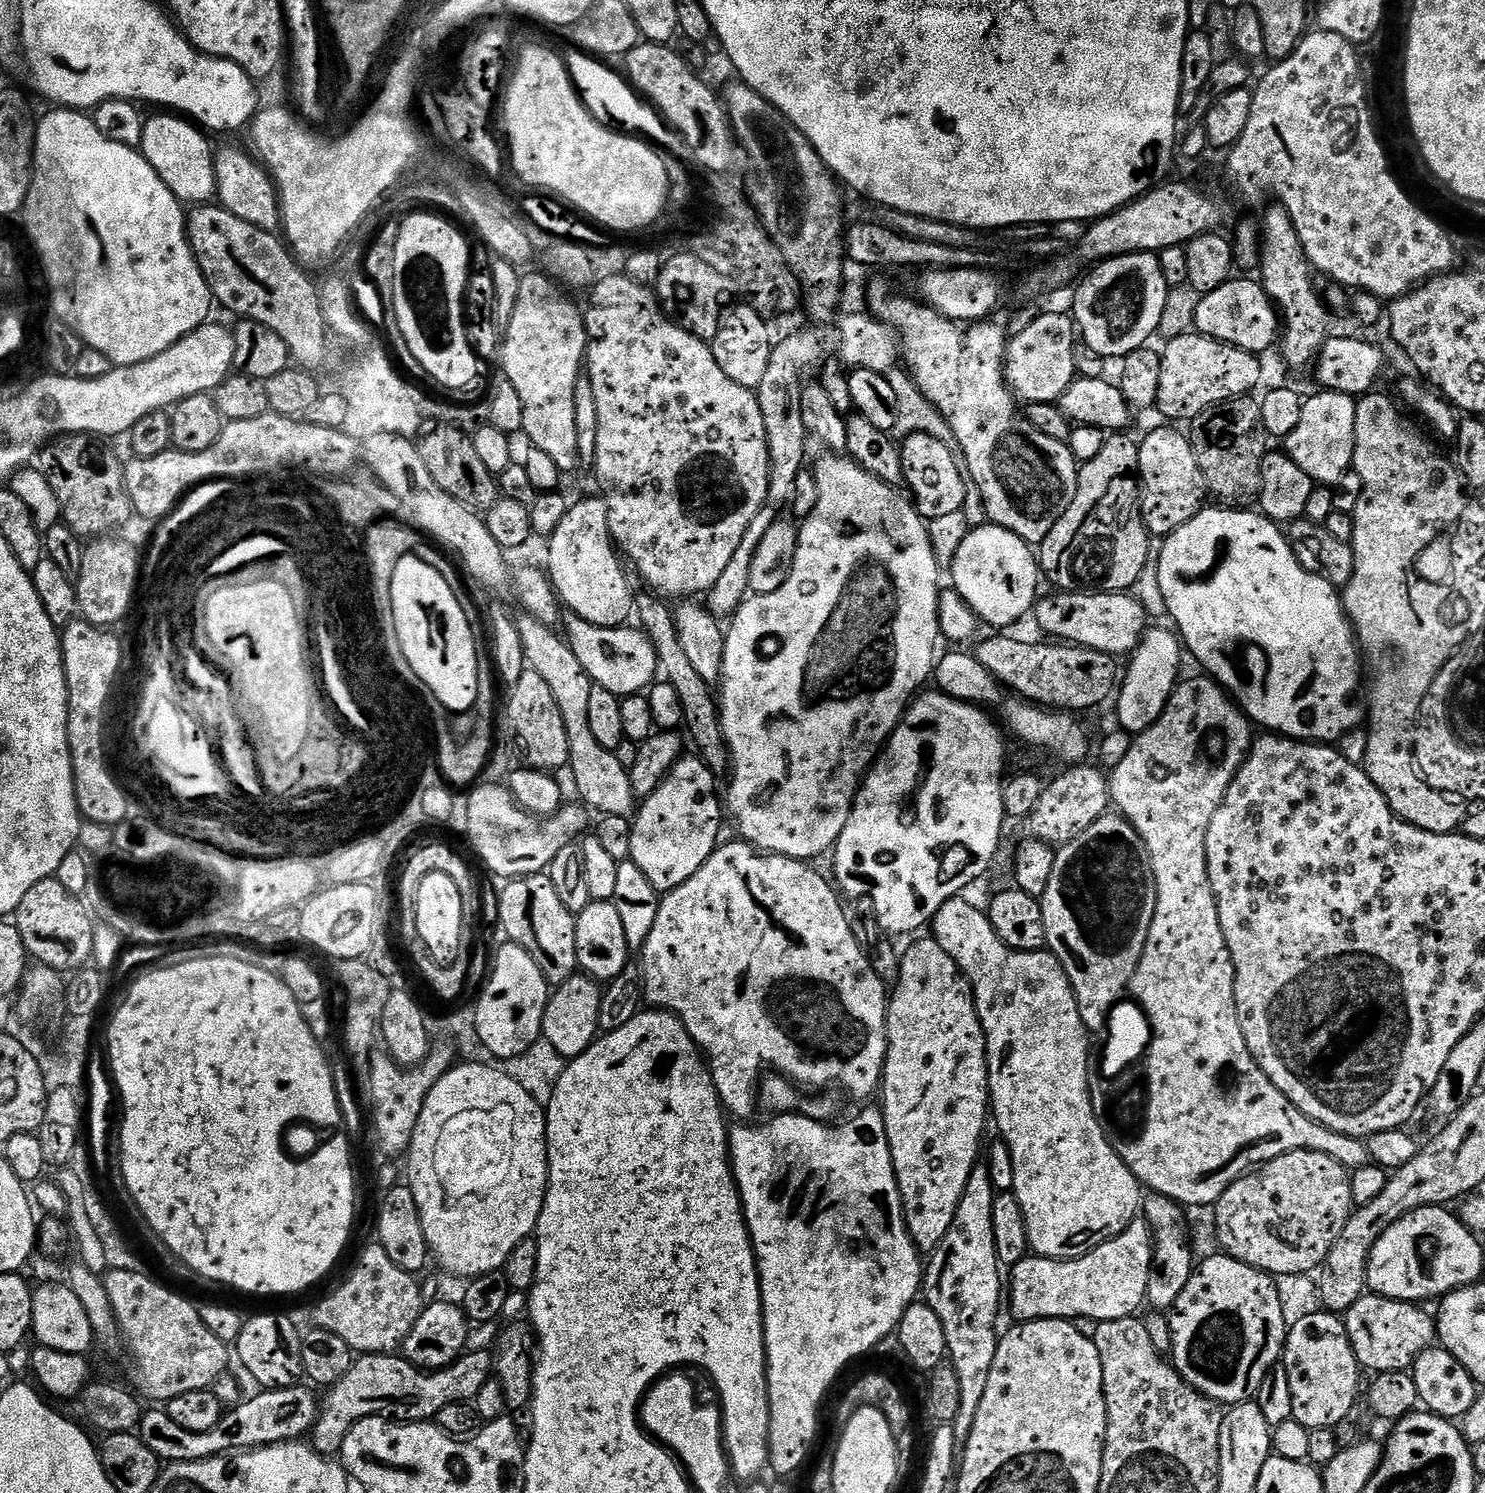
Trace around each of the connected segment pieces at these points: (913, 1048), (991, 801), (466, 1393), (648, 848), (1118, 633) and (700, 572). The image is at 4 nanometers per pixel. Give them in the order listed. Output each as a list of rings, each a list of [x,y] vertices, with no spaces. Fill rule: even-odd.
[[[935,938],[916,940],[908,949],[903,949],[900,957],[900,977],[895,987],[891,989],[888,1002],[888,1057],[884,1059],[884,1075],[882,1077],[882,1096],[884,1092],[884,1125],[888,1135],[888,1145],[892,1155],[892,1165],[896,1171],[896,1181],[900,1187],[900,1194],[904,1198],[904,1221],[908,1233],[916,1243],[921,1253],[931,1254],[950,1230],[954,1222],[955,1211],[959,1208],[960,1196],[966,1189],[967,1179],[976,1167],[980,1156],[980,1139],[984,1136],[984,1123],[990,1120],[990,1097],[988,1094],[988,1039],[984,1036],[984,1028],[980,1025],[980,1016],[976,1012],[976,998],[967,976],[960,967],[942,950],[942,946]]]
[[[939,690],[925,691],[913,699],[909,709],[904,714],[900,725],[892,732],[888,743],[884,745],[876,763],[868,769],[862,787],[856,794],[856,801],[852,803],[852,813],[836,840],[834,857],[836,856],[836,880],[839,891],[845,897],[869,896],[872,899],[871,911],[874,913],[875,923],[896,936],[904,936],[907,932],[916,932],[919,928],[927,929],[931,925],[936,912],[947,900],[959,897],[963,888],[971,886],[975,880],[980,880],[988,872],[988,867],[996,860],[1000,852],[1000,835],[1004,832],[1006,815],[1003,806],[1003,790],[1006,783],[1004,776],[1004,736],[1001,725],[987,716],[983,707],[974,703],[964,703],[954,697],[947,696]]]
[[[465,1351],[464,1355],[455,1360],[450,1367],[435,1370],[415,1368],[400,1354],[364,1354],[353,1359],[347,1374],[337,1384],[331,1385],[325,1391],[328,1393],[319,1401],[316,1422],[312,1425],[310,1433],[311,1447],[320,1455],[332,1458],[339,1453],[348,1431],[368,1416],[382,1416],[393,1422],[432,1422],[435,1421],[438,1410],[442,1410],[442,1406],[475,1401],[478,1390],[482,1390],[482,1386],[486,1386],[486,1382],[493,1379],[494,1356],[491,1351],[489,1353],[472,1351]]]
[[[681,755],[650,795],[643,797],[631,821],[630,858],[650,878],[661,894],[673,892],[682,882],[694,878],[717,849],[716,839],[722,823],[722,800],[716,797],[718,776],[699,755]]]
[[[1061,593],[1041,597],[1034,608],[1039,626],[1053,639],[1106,653],[1115,658],[1131,655],[1147,631],[1150,617],[1129,593]]]
[[[623,274],[596,280],[590,293],[592,297],[589,298],[588,308],[586,304],[584,312],[584,325],[588,331],[586,375],[594,386],[594,402],[598,406],[598,437],[592,471],[596,474],[601,497],[607,506],[608,532],[613,543],[618,545],[622,552],[624,547],[623,555],[632,559],[633,566],[640,571],[641,578],[649,584],[645,585],[653,593],[664,598],[696,598],[699,592],[707,594],[712,591],[718,578],[722,578],[730,558],[734,558],[734,550],[738,550],[738,542],[742,542],[746,526],[750,526],[754,514],[758,514],[758,510],[762,510],[762,506],[768,501],[768,479],[772,463],[766,422],[763,421],[762,410],[759,409],[757,393],[728,378],[715,361],[713,349],[694,333],[684,329],[676,320],[665,315],[656,292],[649,285],[640,284]]]

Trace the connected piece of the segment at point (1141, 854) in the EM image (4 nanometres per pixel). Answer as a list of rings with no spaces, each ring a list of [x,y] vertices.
[[[1105,814],[1098,818],[1090,830],[1078,834],[1074,842],[1063,845],[1056,852],[1049,885],[1044,895],[1039,897],[1042,918],[1045,919],[1047,949],[1054,953],[1058,962],[1062,962],[1068,981],[1076,991],[1082,1022],[1092,1034],[1096,1034],[1107,1022],[1120,995],[1129,991],[1132,975],[1144,953],[1156,909],[1156,879],[1146,842],[1142,842],[1136,827],[1123,814],[1112,815]]]

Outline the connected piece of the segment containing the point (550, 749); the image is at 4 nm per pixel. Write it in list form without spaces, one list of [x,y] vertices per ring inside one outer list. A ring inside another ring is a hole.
[[[525,667],[515,683],[511,685],[512,693],[508,696],[508,705],[500,716],[504,727],[504,736],[512,747],[521,765],[538,768],[542,772],[559,773],[559,768],[569,767],[570,745],[566,724],[550,685],[532,667]]]

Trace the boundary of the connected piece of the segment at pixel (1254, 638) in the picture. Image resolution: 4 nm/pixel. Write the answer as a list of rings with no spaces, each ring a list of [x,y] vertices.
[[[1212,506],[1205,507],[1204,511],[1200,512],[1195,516],[1193,520],[1190,522],[1186,522],[1182,525],[1178,530],[1174,530],[1167,536],[1165,546],[1163,546],[1161,550],[1161,561],[1158,562],[1158,579],[1159,585],[1162,588],[1162,595],[1166,600],[1166,606],[1168,607],[1168,616],[1170,620],[1173,620],[1176,625],[1174,625],[1175,631],[1179,633],[1182,637],[1182,644],[1185,649],[1188,648],[1192,651],[1192,656],[1197,660],[1198,663],[1201,664],[1203,671],[1207,673],[1211,679],[1215,680],[1217,684],[1220,685],[1221,688],[1227,690],[1235,699],[1238,701],[1239,707],[1242,709],[1245,717],[1248,718],[1249,721],[1253,725],[1259,726],[1261,724],[1261,729],[1267,730],[1272,734],[1279,734],[1282,736],[1287,736],[1289,740],[1306,740],[1309,742],[1336,742],[1332,740],[1336,740],[1339,736],[1344,736],[1347,734],[1351,728],[1356,728],[1365,723],[1366,720],[1366,704],[1362,699],[1362,680],[1360,684],[1360,668],[1362,672],[1362,653],[1356,642],[1356,633],[1352,630],[1352,623],[1349,622],[1348,616],[1344,613],[1344,601],[1342,599],[1341,593],[1338,591],[1336,585],[1331,584],[1328,581],[1327,576],[1321,574],[1319,571],[1313,570],[1313,572],[1307,572],[1306,569],[1300,565],[1300,560],[1296,557],[1297,549],[1293,547],[1290,543],[1288,545],[1288,540],[1286,537],[1280,533],[1281,525],[1277,523],[1277,521],[1269,520],[1267,516],[1261,514],[1256,510],[1237,510],[1231,506],[1215,506],[1216,508],[1212,508]]]

